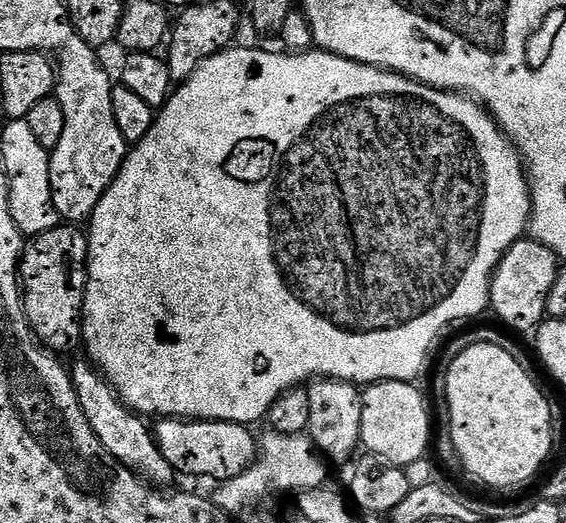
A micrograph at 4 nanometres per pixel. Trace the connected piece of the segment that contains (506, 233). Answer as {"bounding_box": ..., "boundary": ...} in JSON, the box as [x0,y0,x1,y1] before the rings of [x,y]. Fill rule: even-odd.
{"bounding_box":[82,47,531,426],"boundary":[[[318,47],[306,52],[280,51],[281,53],[270,53],[267,49],[235,48],[222,49],[209,59],[205,59],[195,68],[193,75],[189,75],[189,79],[172,92],[163,108],[156,112],[153,127],[149,127],[149,135],[145,135],[145,139],[141,139],[138,145],[130,146],[121,171],[117,171],[109,191],[101,195],[101,203],[97,203],[89,228],[86,230],[89,259],[83,300],[82,348],[87,348],[86,356],[91,364],[106,377],[120,399],[134,413],[146,415],[151,419],[177,417],[192,421],[232,421],[238,425],[250,426],[251,421],[262,422],[266,418],[271,405],[282,393],[302,386],[312,379],[333,377],[336,381],[350,381],[360,387],[366,387],[376,381],[414,382],[415,376],[422,371],[423,364],[427,361],[427,352],[430,351],[431,344],[438,339],[439,332],[450,321],[463,321],[466,317],[479,317],[483,312],[488,312],[491,304],[491,279],[495,275],[495,269],[504,255],[529,229],[531,186],[523,158],[519,156],[519,150],[515,148],[510,137],[499,128],[495,118],[474,97],[435,89],[432,85],[423,85],[420,81],[414,81],[412,77],[393,73],[390,69],[379,69],[376,65],[359,63],[336,53],[324,53]]]}

